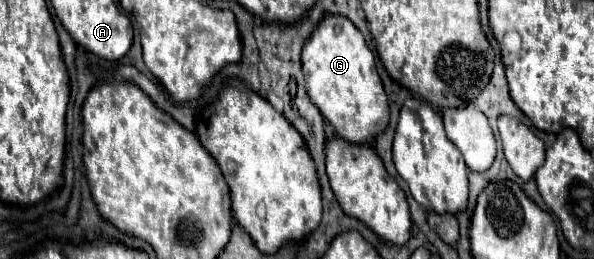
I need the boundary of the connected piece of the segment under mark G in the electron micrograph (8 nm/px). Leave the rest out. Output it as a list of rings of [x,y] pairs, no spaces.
[[[327,16],[319,22],[315,32],[307,38],[301,50],[301,66],[305,74],[305,90],[309,100],[319,108],[321,116],[335,128],[337,136],[349,144],[369,144],[389,124],[389,104],[379,74],[375,70],[375,56],[367,48],[363,34],[343,16]]]

